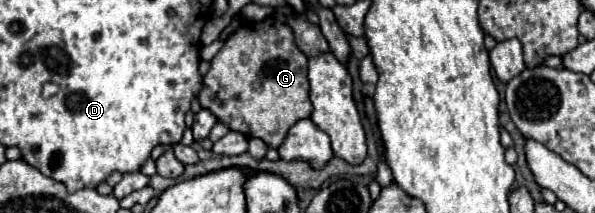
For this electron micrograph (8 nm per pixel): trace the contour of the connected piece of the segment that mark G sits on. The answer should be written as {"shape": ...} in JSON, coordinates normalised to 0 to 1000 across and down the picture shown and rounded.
{"shape":[[[447,80],[437,108],[403,117],[373,230],[353,286],[353,333],[343,352],[336,418],[336,493],[353,512],[366,568],[380,577],[390,615],[410,624],[417,643],[437,643],[450,690],[467,690],[481,643],[484,606],[524,531],[524,474],[518,446],[518,268],[501,230],[494,192],[494,146],[487,117],[464,80]]]}

